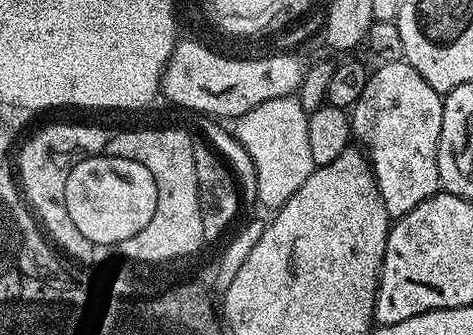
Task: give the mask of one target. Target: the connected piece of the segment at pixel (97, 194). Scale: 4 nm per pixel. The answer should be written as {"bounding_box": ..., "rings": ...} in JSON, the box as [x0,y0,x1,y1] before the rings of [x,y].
{"bounding_box":[68,158,154,241],"rings":[[[118,158],[115,161],[85,161],[69,177],[68,203],[69,211],[77,225],[81,226],[81,232],[97,241],[112,241],[121,237],[128,237],[149,220],[153,211],[154,187],[149,173],[139,165],[129,164],[128,159]]]}

